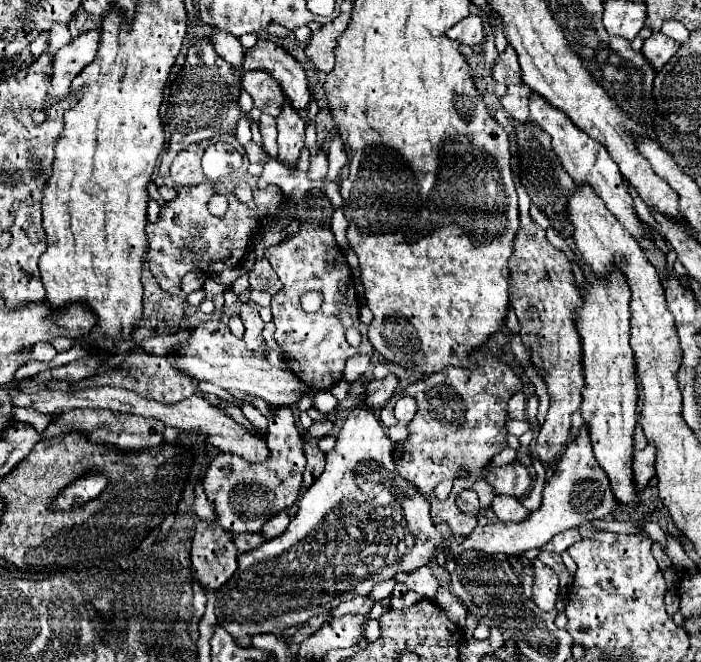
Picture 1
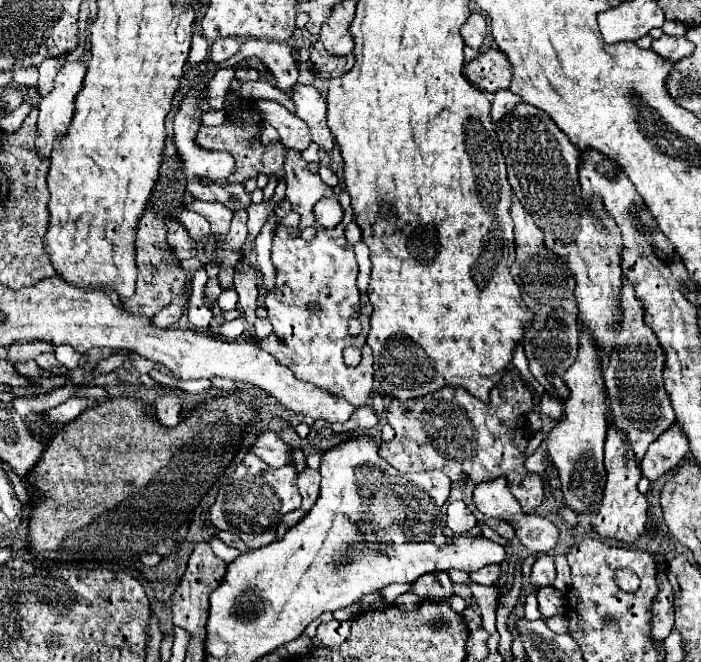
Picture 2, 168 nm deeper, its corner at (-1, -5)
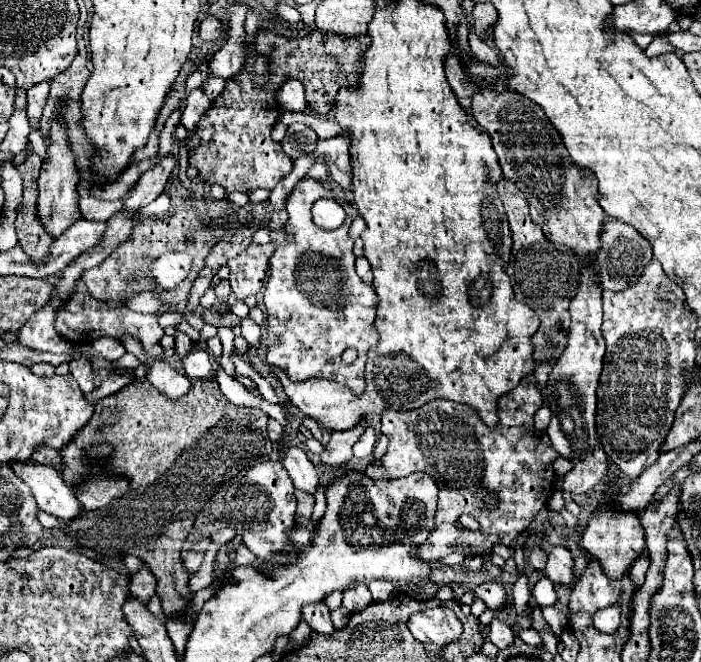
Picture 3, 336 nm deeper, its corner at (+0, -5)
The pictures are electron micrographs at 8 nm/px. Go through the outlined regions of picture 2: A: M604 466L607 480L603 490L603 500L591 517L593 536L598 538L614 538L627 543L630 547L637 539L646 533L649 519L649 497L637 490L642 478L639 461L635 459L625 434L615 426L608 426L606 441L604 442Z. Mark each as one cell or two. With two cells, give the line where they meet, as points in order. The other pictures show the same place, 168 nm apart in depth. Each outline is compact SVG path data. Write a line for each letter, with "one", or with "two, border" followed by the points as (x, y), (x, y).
A: one

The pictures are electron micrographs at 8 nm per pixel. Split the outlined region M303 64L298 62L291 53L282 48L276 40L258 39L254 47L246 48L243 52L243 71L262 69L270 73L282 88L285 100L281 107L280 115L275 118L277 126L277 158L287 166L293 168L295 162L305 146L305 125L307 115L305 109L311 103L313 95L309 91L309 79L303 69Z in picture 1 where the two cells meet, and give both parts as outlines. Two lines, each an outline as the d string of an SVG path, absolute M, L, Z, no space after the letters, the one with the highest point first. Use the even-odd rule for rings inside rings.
M268 37L258 39L254 47L246 48L243 52L243 71L262 69L270 73L306 121L305 109L313 95L309 91L310 82L302 66L278 41L269 40Z
M285 96L280 115L275 118L277 126L277 158L293 168L305 146L306 121L300 116L299 109L293 107L288 96Z

